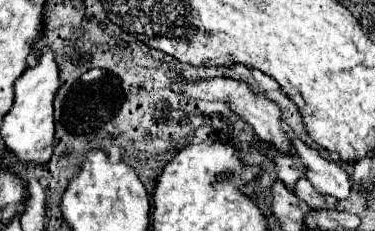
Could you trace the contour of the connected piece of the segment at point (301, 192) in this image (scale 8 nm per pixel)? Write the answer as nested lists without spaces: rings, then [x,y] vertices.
[[[301,177],[301,179],[295,183],[293,193],[295,193],[295,197],[299,197],[301,201],[305,201],[305,203],[307,203],[309,207],[313,207],[313,209],[337,209],[337,199],[335,199],[335,197],[319,195],[305,177]]]

